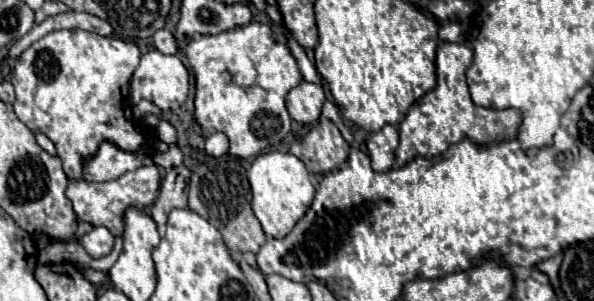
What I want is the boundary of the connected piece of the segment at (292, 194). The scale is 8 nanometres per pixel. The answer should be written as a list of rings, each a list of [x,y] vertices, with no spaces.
[[[270,151],[258,155],[248,169],[248,181],[252,187],[254,215],[260,221],[264,233],[272,239],[286,237],[314,199],[314,185],[310,181],[310,173],[306,171],[304,163],[292,153]]]

